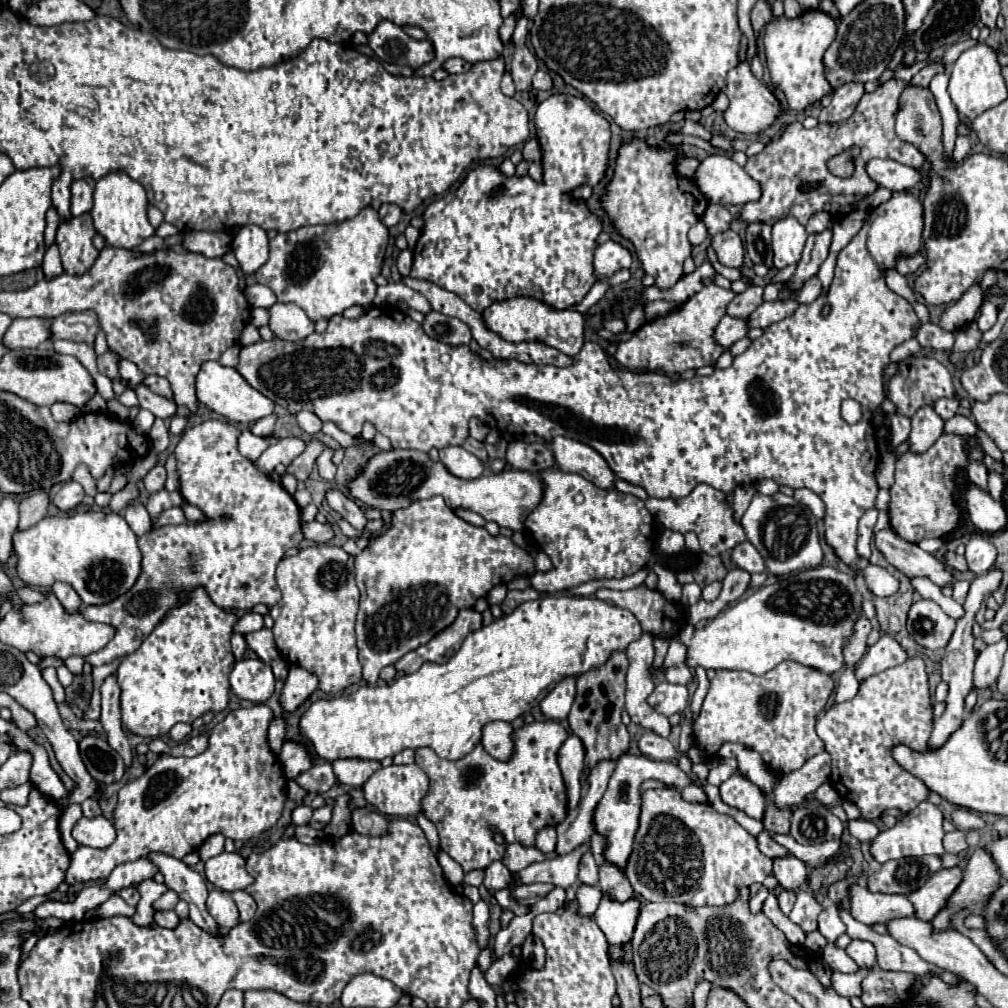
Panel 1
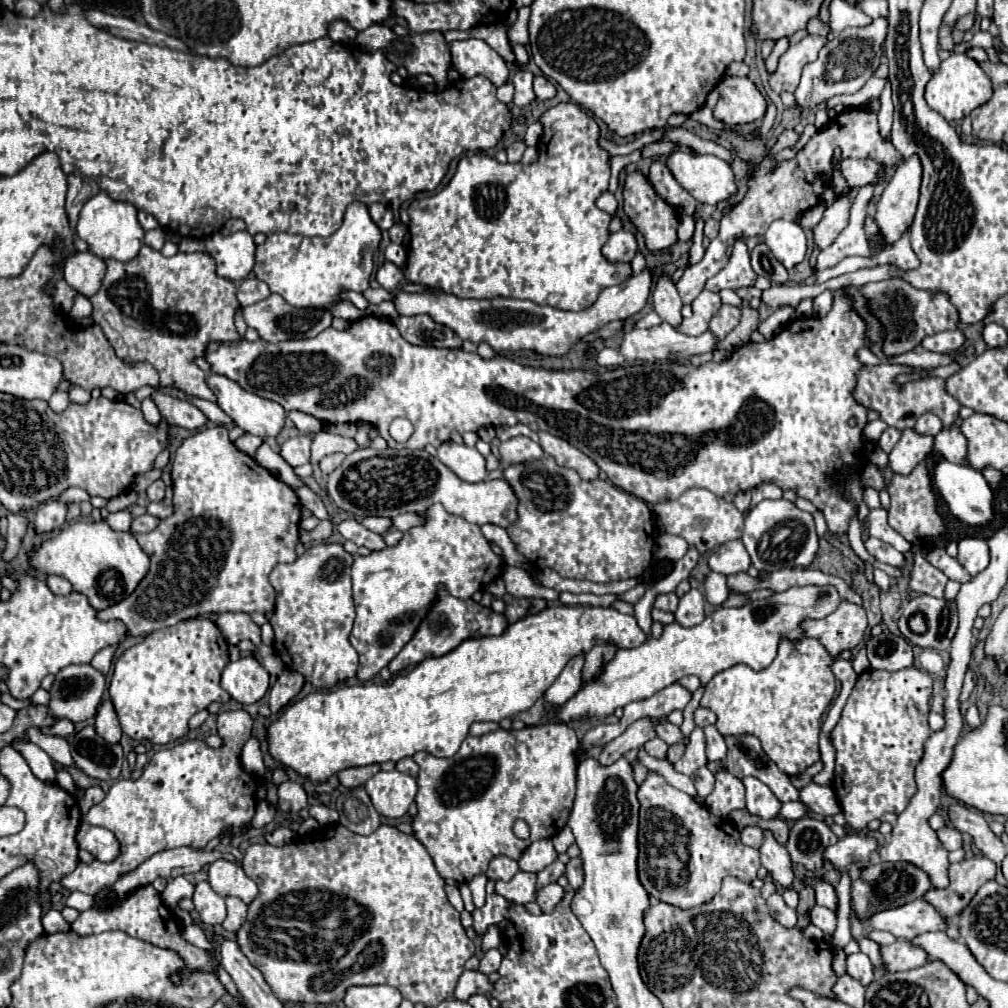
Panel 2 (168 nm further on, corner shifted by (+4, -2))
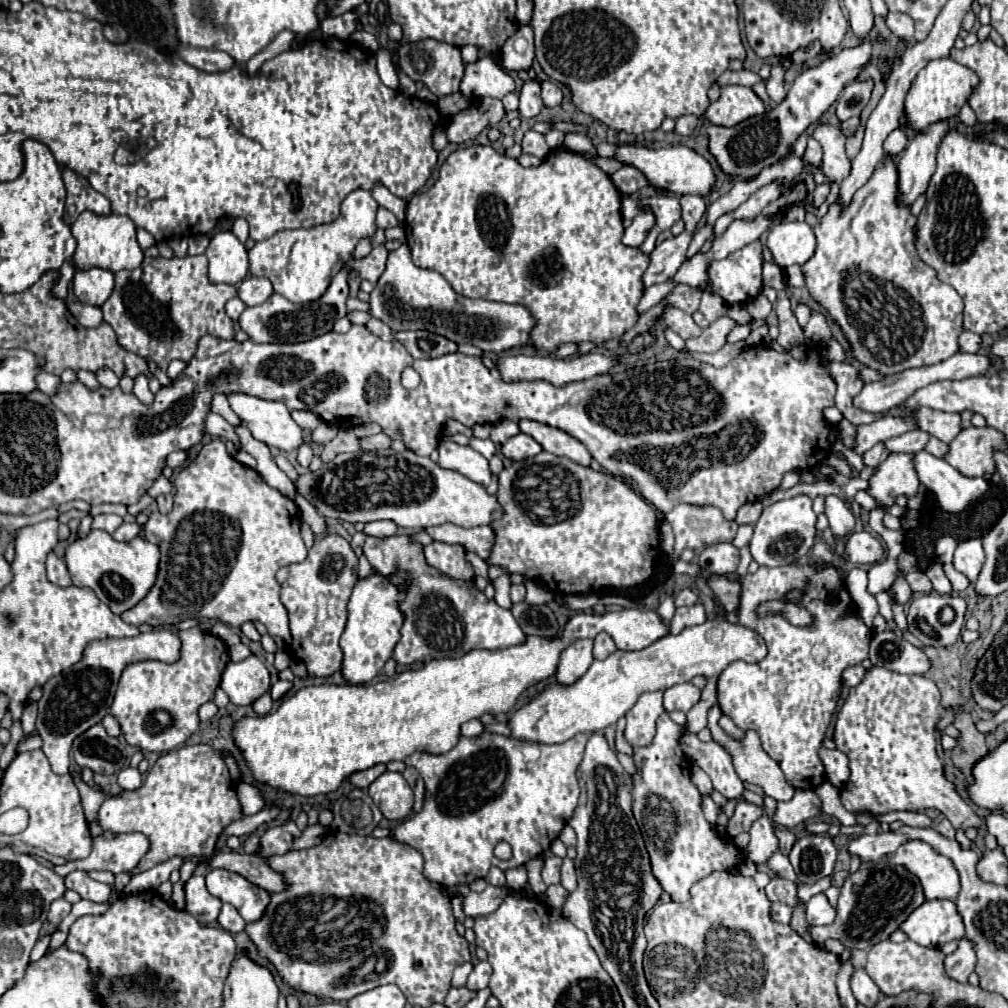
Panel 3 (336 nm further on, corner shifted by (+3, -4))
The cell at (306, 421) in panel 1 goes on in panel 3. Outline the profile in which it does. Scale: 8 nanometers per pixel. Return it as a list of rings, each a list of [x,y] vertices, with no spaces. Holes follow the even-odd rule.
[[[294,410],[294,412],[292,412],[292,418],[294,418],[304,430],[314,430],[314,428],[320,424],[318,414],[306,412],[306,410]]]

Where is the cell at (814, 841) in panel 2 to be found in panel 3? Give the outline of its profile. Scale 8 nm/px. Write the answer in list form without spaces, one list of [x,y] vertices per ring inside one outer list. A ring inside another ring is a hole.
[[[806,834],[796,840],[790,862],[802,884],[814,884],[820,878],[832,874],[836,862],[836,846],[832,838],[824,834]]]

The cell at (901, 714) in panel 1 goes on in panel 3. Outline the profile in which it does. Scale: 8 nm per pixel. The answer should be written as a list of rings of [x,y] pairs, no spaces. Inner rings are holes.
[[[870,668],[864,680],[850,690],[848,700],[844,702],[834,730],[836,748],[842,750],[850,758],[850,780],[840,790],[840,800],[848,812],[858,812],[858,824],[872,822],[870,816],[862,814],[864,810],[872,814],[886,814],[894,810],[910,810],[920,812],[926,808],[940,810],[954,828],[980,828],[982,820],[974,814],[974,810],[962,800],[956,792],[956,786],[946,778],[944,766],[936,752],[936,708],[940,704],[940,692],[932,680],[926,676],[904,676],[890,672],[886,668]]]

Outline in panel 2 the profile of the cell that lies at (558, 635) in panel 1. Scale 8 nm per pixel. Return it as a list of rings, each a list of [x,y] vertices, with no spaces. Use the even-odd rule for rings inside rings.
[[[565,604],[551,606],[541,610],[541,614],[529,614],[529,618],[509,624],[501,636],[467,638],[453,652],[441,658],[427,658],[411,672],[401,674],[389,683],[372,684],[369,681],[354,686],[341,684],[327,692],[307,694],[303,700],[289,704],[271,724],[269,752],[283,766],[301,772],[301,776],[313,782],[323,782],[339,770],[351,766],[367,766],[375,762],[381,764],[387,760],[397,762],[413,756],[419,750],[425,750],[433,756],[451,758],[467,738],[473,722],[501,722],[503,718],[511,718],[529,710],[555,682],[573,656],[587,654],[595,644],[601,642],[617,648],[635,648],[645,642],[645,634],[633,616],[621,614],[615,608]]]

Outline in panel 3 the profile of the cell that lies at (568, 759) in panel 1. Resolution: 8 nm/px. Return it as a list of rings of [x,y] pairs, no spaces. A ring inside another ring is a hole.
[[[690,682],[676,684],[664,692],[664,708],[666,712],[682,710],[688,712],[696,702],[700,700],[700,688],[696,688]]]

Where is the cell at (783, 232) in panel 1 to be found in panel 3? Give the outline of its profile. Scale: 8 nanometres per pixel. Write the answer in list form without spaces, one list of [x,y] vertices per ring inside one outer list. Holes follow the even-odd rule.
[[[774,222],[768,232],[768,248],[782,268],[804,264],[816,250],[814,230],[806,222]]]

